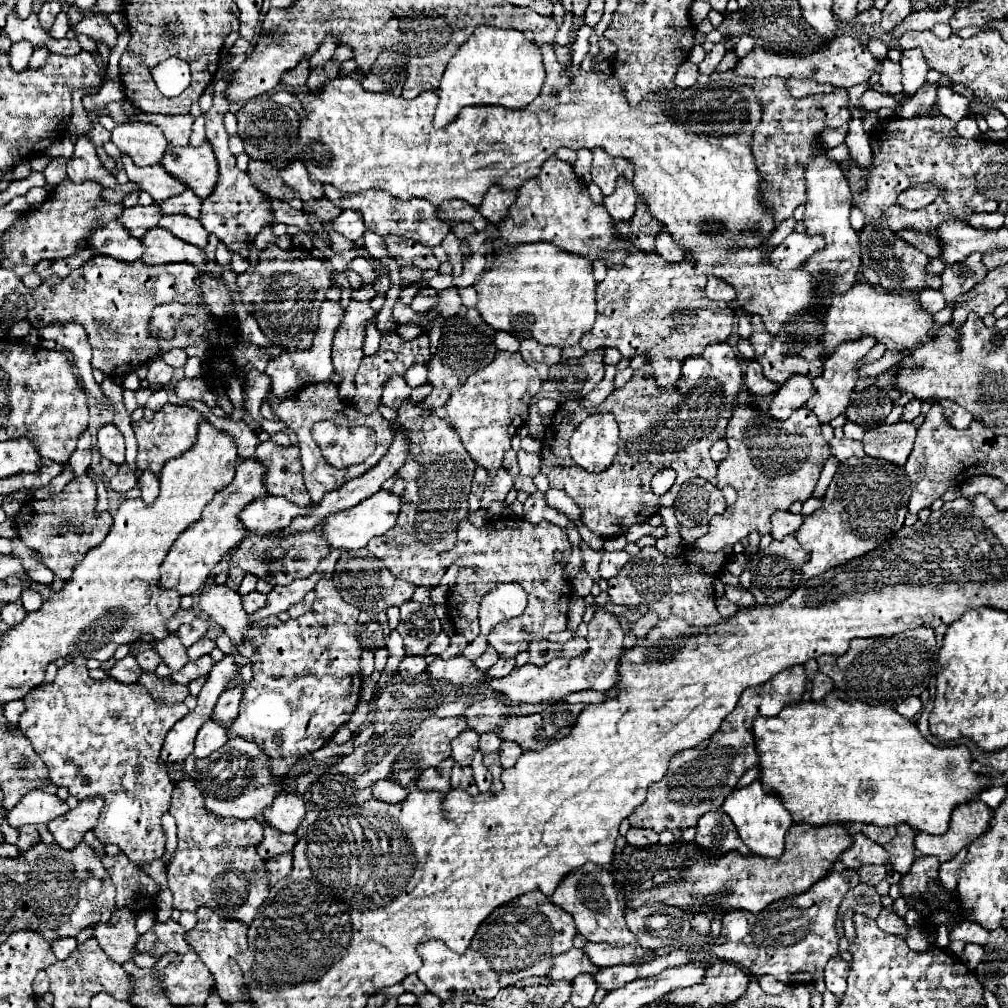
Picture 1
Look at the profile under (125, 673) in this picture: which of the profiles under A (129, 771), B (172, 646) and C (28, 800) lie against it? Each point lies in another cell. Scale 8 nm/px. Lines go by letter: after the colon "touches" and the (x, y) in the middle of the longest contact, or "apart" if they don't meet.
A: touches (120, 682)
B: apart
C: apart

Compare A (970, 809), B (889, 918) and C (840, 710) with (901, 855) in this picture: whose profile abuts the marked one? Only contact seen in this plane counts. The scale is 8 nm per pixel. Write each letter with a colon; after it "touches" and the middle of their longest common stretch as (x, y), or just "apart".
A: touches (914, 843)
B: apart
C: touches (907, 824)

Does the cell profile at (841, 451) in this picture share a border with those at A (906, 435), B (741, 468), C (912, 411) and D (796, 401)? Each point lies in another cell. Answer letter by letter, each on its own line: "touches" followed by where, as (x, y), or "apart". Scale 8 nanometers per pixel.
A: touches (863, 447)
B: touches (829, 448)
C: apart
D: apart

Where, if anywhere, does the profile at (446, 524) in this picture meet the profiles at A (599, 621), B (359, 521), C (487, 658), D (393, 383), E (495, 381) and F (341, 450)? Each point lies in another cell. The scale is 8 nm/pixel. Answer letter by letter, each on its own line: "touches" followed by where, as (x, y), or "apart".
A: apart
B: touches (391, 527)
C: apart
D: touches (403, 403)
E: touches (461, 443)
F: apart

